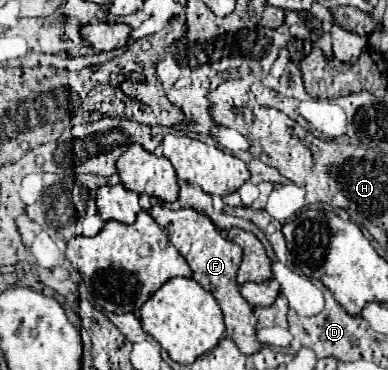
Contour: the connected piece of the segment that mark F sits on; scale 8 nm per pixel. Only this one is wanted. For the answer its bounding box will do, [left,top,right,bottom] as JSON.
[148,204,262,354]

